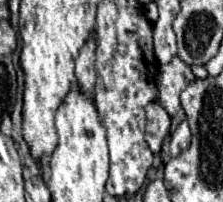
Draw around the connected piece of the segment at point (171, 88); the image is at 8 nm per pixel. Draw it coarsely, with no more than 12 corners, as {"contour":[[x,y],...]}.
{"contour":[[174,57],[156,77],[160,105],[170,117],[180,93],[196,81],[192,69]]}

